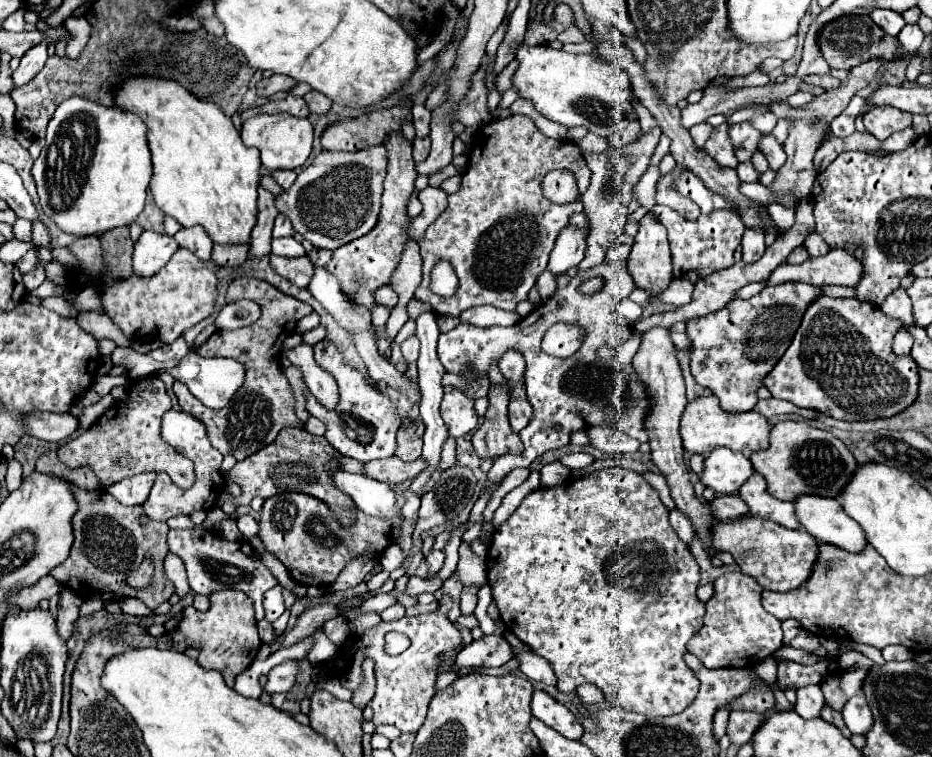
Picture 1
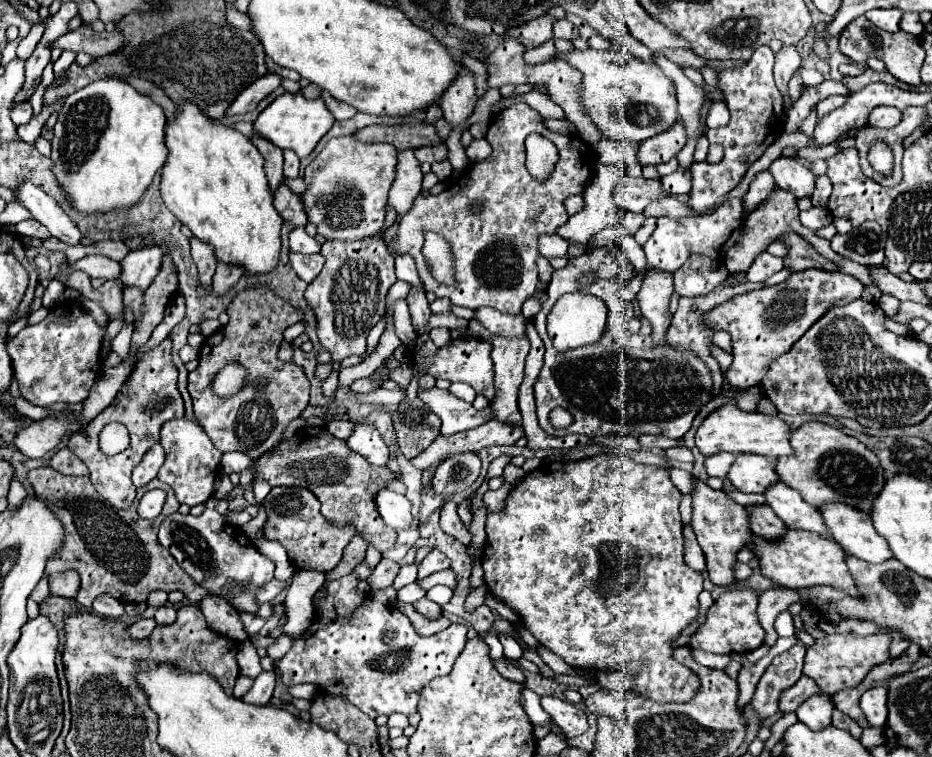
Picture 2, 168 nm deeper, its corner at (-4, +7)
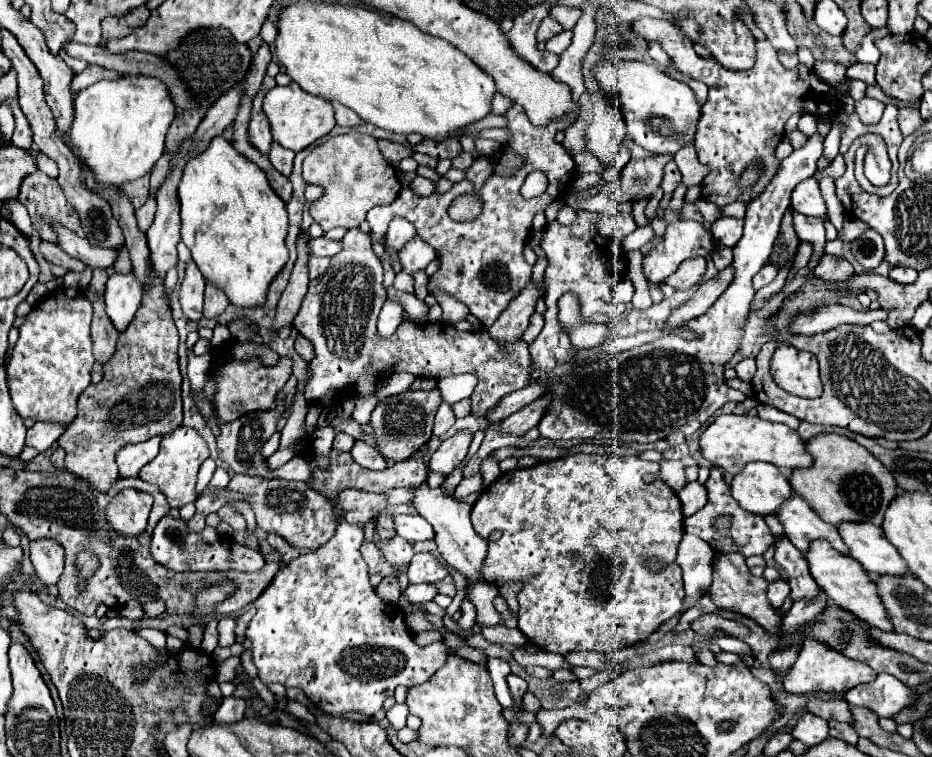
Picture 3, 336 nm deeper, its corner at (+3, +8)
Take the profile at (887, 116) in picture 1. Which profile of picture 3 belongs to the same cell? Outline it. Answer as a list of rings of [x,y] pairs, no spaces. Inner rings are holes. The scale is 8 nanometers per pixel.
[[[862,98],[856,102],[856,114],[864,124],[876,124],[880,122],[884,112],[884,104],[876,98]]]

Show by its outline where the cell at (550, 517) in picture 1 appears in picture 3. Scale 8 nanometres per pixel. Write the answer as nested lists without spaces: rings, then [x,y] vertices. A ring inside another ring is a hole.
[[[574,454],[574,456],[564,456],[556,460],[546,460],[538,462],[536,466],[530,468],[516,468],[512,472],[504,472],[494,484],[484,488],[482,496],[472,508],[472,526],[476,534],[486,538],[488,542],[488,554],[484,558],[484,564],[480,568],[480,576],[484,582],[504,586],[516,580],[522,580],[522,588],[518,592],[518,628],[528,636],[528,640],[538,646],[544,652],[554,652],[560,656],[566,656],[570,652],[578,650],[596,650],[596,652],[610,653],[612,650],[620,650],[630,647],[636,642],[646,640],[650,634],[654,634],[660,624],[670,620],[672,616],[678,616],[684,608],[684,582],[680,574],[680,566],[676,564],[676,550],[684,534],[684,516],[680,508],[680,500],[676,492],[666,486],[660,478],[660,464],[658,462],[646,462],[640,460],[638,456],[598,456],[598,454]],[[654,476],[652,482],[646,478]],[[648,560],[658,560],[662,564],[662,570],[654,572],[646,568]]]

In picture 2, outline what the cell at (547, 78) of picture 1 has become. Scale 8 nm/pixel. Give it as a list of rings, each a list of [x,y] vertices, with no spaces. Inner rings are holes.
[[[591,47],[585,51],[573,49],[563,57],[557,55],[557,59],[571,63],[583,73],[583,105],[601,135],[607,139],[627,137],[643,143],[643,139],[651,139],[663,131],[669,131],[679,119],[677,99],[673,93],[675,83],[663,75],[657,65],[643,63],[627,51],[595,51]]]

